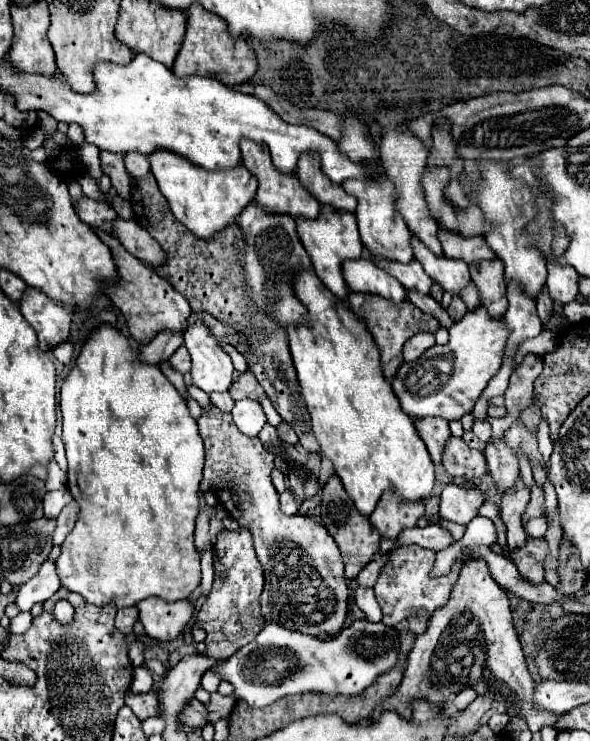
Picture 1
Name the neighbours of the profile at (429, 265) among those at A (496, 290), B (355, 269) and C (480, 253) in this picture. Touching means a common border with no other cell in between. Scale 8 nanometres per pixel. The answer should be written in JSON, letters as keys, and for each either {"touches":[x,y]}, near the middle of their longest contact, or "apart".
{"A":{"touches":[469,273]},"B":"apart","C":{"touches":[457,258]}}

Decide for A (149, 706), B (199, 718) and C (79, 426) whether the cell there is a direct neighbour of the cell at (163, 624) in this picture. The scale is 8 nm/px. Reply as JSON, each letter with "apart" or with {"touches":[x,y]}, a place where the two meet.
{"A":"apart","B":"apart","C":{"touches":[161,598]}}

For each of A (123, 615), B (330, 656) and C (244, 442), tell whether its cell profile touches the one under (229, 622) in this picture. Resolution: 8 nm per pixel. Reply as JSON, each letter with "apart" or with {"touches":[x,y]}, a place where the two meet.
{"A":"apart","B":{"touches":[244,644]},"C":{"touches":[262,570]}}

